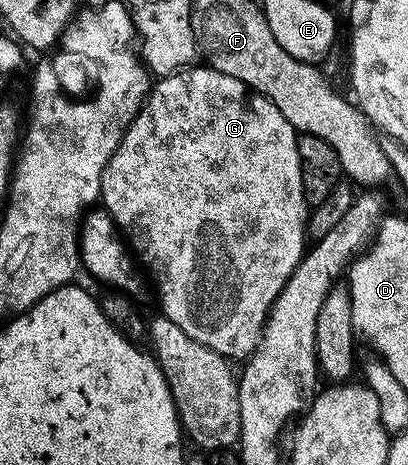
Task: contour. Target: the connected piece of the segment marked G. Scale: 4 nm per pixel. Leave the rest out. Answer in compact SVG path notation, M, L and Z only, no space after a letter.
M189 65L170 75L165 75L160 83L151 88L147 99L140 107L140 112L132 119L126 129L118 149L110 157L106 169L102 173L100 199L103 210L117 227L120 228L135 258L144 262L144 267L156 278L156 291L160 294L162 314L182 333L194 337L194 341L202 341L210 349L224 356L229 361L247 360L260 342L260 334L264 332L264 320L272 303L282 293L286 281L294 273L300 260L306 254L306 236L308 235L308 217L310 208L302 189L302 165L298 157L296 144L298 132L292 128L290 121L278 113L278 109L269 99L250 91L238 77L226 77L226 73L218 73L207 65Z

